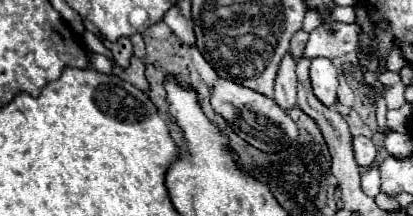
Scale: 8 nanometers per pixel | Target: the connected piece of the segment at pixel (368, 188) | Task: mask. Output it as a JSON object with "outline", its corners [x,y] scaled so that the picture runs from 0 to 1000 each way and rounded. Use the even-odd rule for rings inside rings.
{"outline":[[[896,769],[881,806],[877,806],[877,880],[886,907],[910,917],[920,889],[920,815],[915,815],[915,769]]]}

